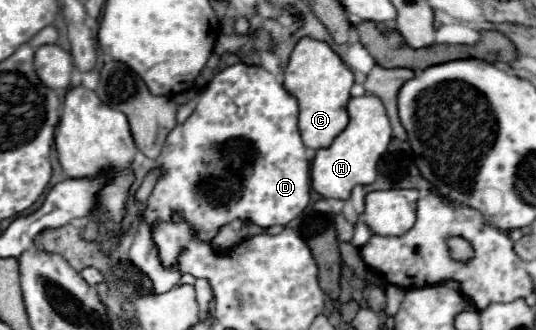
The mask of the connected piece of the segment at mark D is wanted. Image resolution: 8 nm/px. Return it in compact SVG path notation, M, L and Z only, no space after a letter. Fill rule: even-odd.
M235 64L225 70L221 70L209 86L201 92L195 112L183 122L177 124L171 134L165 140L163 152L157 158L157 162L163 164L163 176L159 176L147 208L143 210L143 224L139 226L139 232L133 240L129 262L137 268L139 274L147 276L151 280L151 294L163 294L169 292L181 278L177 268L163 268L157 258L157 248L149 238L151 222L155 220L171 220L171 214L175 210L183 212L183 220L191 222L203 240L211 240L217 230L235 218L239 220L251 220L261 228L269 228L275 224L287 226L293 218L297 218L309 204L309 190L311 190L311 170L309 170L309 158L307 148L301 142L299 128L297 128L297 100L275 80L273 74L269 74L265 68L259 66L245 66ZM245 140L247 148L255 148L255 154L249 156L245 150L237 148L235 142ZM213 180L233 180L237 182L237 190L231 194L227 202L211 202L207 196L207 188Z

